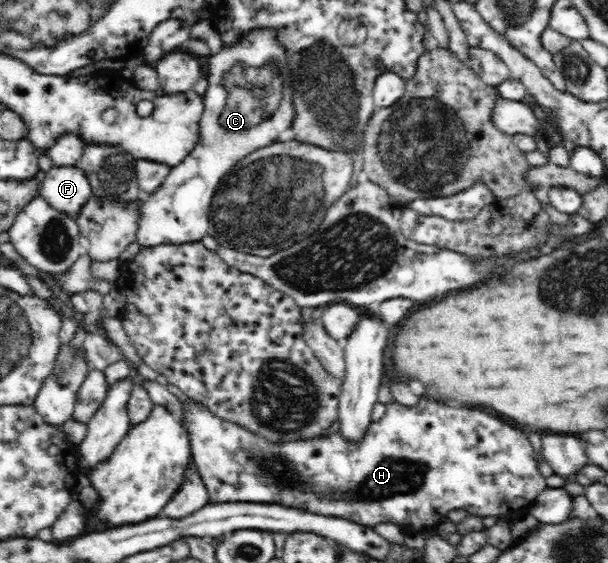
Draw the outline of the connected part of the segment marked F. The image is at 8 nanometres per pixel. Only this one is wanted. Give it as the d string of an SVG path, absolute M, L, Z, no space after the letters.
M53 166L41 174L40 185L38 194L51 207L74 219L88 198L92 197L86 173L78 166Z

